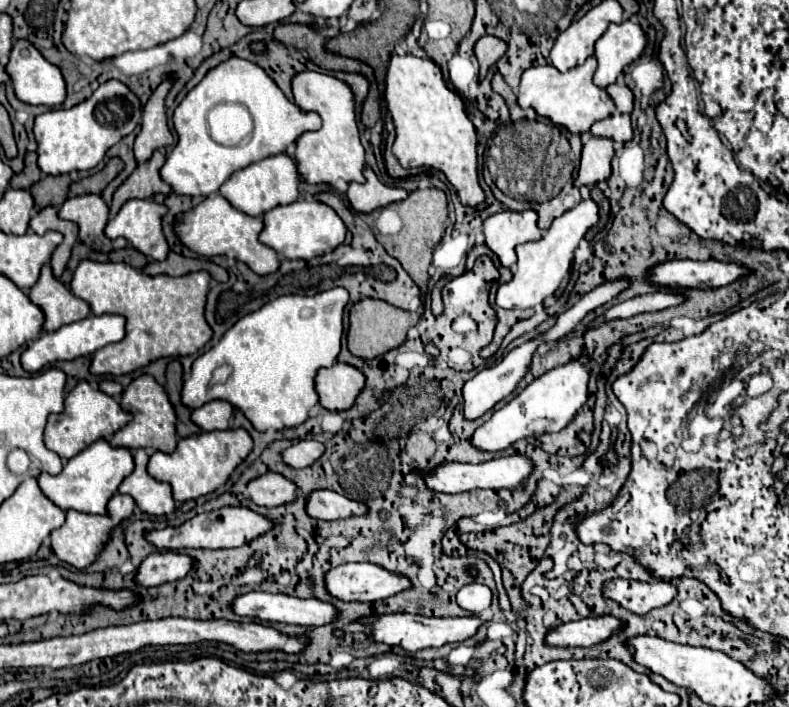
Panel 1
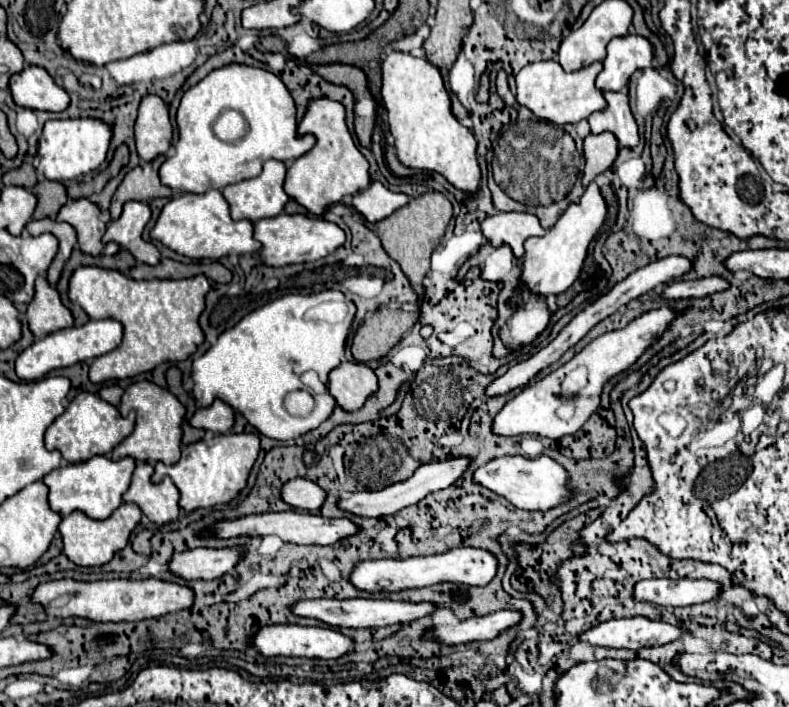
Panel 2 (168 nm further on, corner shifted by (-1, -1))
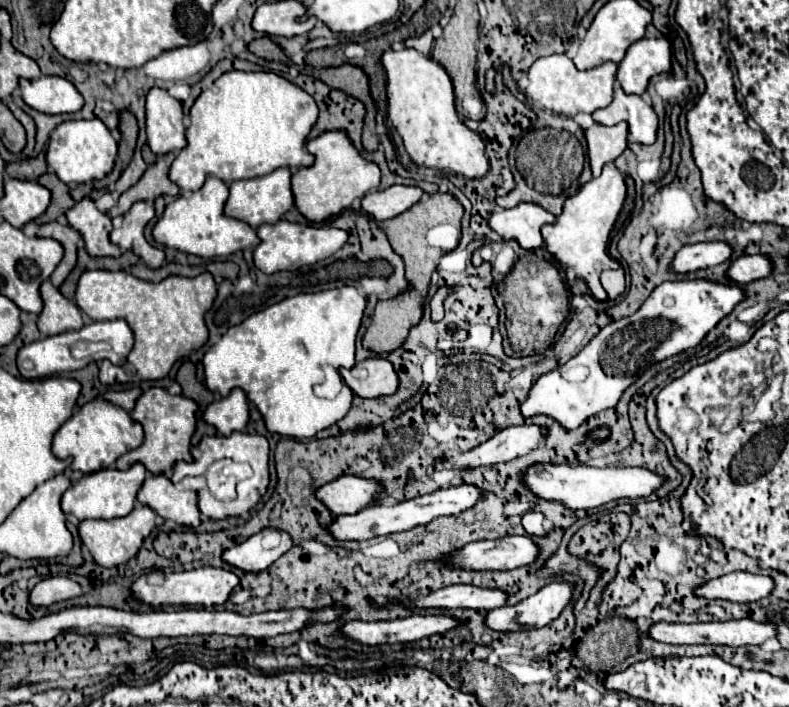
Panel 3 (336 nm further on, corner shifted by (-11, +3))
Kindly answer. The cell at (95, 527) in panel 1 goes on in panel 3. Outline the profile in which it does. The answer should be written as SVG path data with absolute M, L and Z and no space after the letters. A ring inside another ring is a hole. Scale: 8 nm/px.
M137 504L133 508L133 512L123 516L123 518L113 518L113 520L83 520L81 526L79 526L79 536L81 536L83 544L87 546L87 550L91 552L91 556L95 558L95 562L99 566L113 568L113 566L125 564L129 558L133 558L139 552L143 540L155 528L155 516L157 514L151 508Z

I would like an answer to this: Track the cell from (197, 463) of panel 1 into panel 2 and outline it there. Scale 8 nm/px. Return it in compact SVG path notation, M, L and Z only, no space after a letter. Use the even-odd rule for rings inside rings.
M213 434L211 438L199 440L189 444L181 450L181 460L177 464L155 464L153 484L159 484L165 476L173 480L173 484L181 492L181 508L195 510L195 508L209 508L215 504L229 502L235 498L247 482L247 476L257 460L259 454L259 438L257 434Z

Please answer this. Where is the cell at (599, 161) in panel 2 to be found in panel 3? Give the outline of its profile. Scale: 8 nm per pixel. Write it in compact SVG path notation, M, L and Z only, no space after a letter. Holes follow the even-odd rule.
M619 122L615 126L593 124L585 130L587 156L593 170L593 176L601 174L601 168L607 162L613 162L627 146L627 124Z

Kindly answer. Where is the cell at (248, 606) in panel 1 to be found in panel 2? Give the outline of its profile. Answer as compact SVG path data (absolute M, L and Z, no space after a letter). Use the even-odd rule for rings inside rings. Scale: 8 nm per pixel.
M315 598L315 600L299 600L291 606L291 612L295 616L303 618L315 618L325 622L333 628L377 628L377 626L389 626L389 624L407 624L411 620L417 620L421 616L427 616L435 612L435 606L429 602L413 604L413 602L393 602L393 600L367 600L367 598L353 598L353 600L327 600L327 598Z

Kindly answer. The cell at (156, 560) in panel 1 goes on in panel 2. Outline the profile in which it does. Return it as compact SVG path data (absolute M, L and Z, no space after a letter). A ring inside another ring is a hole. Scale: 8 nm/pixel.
M195 548L179 552L173 560L169 560L169 572L183 580L213 580L229 572L243 552L243 548Z

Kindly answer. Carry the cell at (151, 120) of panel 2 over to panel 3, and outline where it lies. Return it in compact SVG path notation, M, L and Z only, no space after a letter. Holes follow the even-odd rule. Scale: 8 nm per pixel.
M153 88L147 94L147 144L155 156L179 152L187 146L183 126L183 106L167 94L167 90Z

